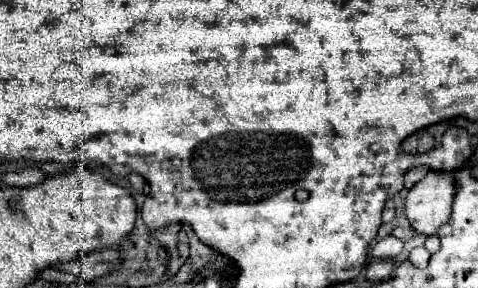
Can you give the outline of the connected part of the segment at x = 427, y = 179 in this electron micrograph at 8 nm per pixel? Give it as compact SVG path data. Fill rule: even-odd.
M428 172L406 196L404 210L410 226L424 236L434 236L450 216L452 198L452 172Z

